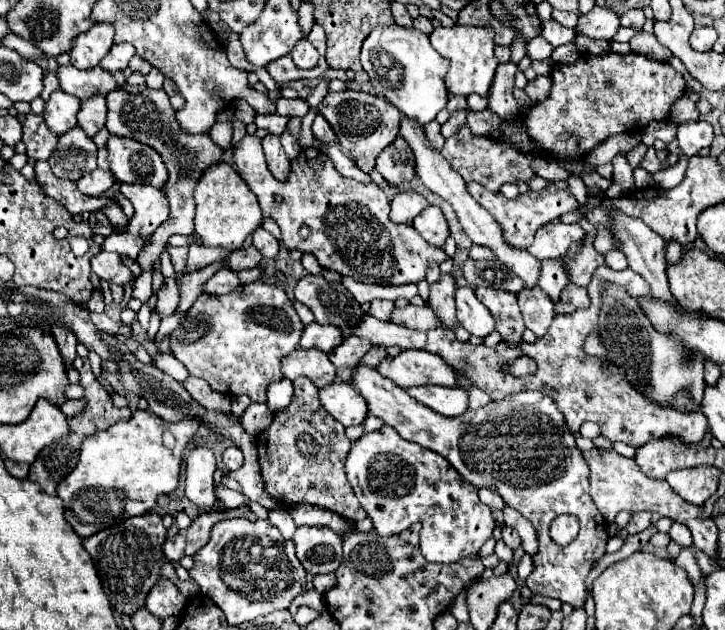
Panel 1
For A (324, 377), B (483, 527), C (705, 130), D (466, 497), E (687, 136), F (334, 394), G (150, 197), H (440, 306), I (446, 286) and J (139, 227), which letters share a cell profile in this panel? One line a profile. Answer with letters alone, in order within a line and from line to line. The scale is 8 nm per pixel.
A
B D
C E
F
G J
H I

